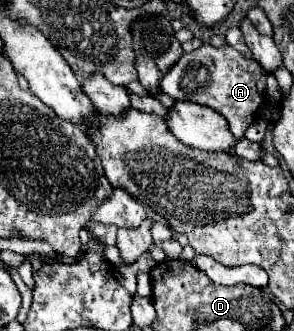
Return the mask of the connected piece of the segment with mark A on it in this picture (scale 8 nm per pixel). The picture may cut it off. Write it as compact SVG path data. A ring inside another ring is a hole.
M201 44L197 50L183 54L169 68L169 72L159 80L159 88L175 100L183 98L213 108L215 112L225 116L233 136L243 138L243 132L247 130L251 118L255 118L257 108L263 102L265 76L267 72L263 70L263 66L259 66L259 62L255 62L253 58L243 58L237 50L231 50L231 46L215 48L211 44Z

